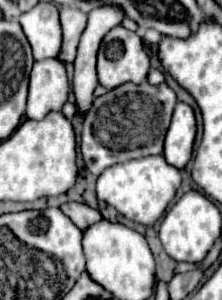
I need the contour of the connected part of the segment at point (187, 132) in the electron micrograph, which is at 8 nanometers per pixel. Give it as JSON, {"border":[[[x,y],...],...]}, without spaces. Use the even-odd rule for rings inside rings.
{"border":[[[177,103],[171,125],[167,129],[165,137],[165,151],[163,157],[169,165],[183,169],[193,153],[193,141],[195,141],[195,115],[193,109],[185,103]]]}

